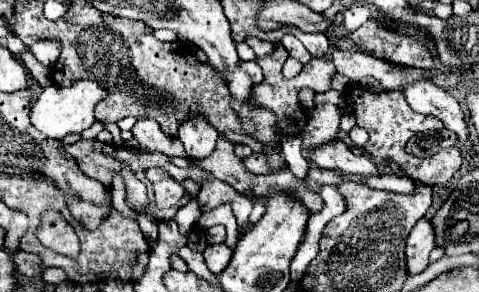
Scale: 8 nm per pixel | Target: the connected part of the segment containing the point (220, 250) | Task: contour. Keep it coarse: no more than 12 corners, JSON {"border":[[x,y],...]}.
{"border":[[224,243],[208,245],[206,265],[216,275],[228,265],[232,251]]}

